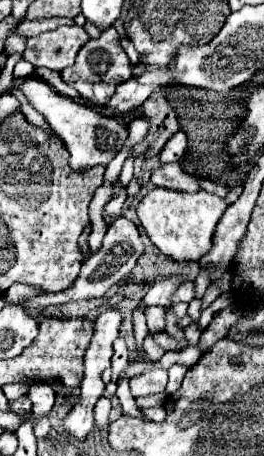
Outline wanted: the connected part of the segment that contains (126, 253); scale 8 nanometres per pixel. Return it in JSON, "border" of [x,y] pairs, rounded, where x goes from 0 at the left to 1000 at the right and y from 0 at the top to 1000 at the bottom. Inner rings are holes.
{"border":[[[473,476],[443,478],[405,502],[398,520],[390,520],[390,537],[375,550],[360,550],[337,568],[314,572],[299,612],[284,616],[277,634],[261,643],[178,643],[178,647],[133,647],[117,656],[102,656],[87,669],[110,678],[155,678],[178,669],[231,669],[231,664],[261,664],[261,660],[299,660],[299,656],[367,656],[405,647],[405,638],[458,621],[466,612],[489,607],[489,599],[504,594],[519,568],[542,559],[549,537],[534,529],[527,502],[504,485]]]}

